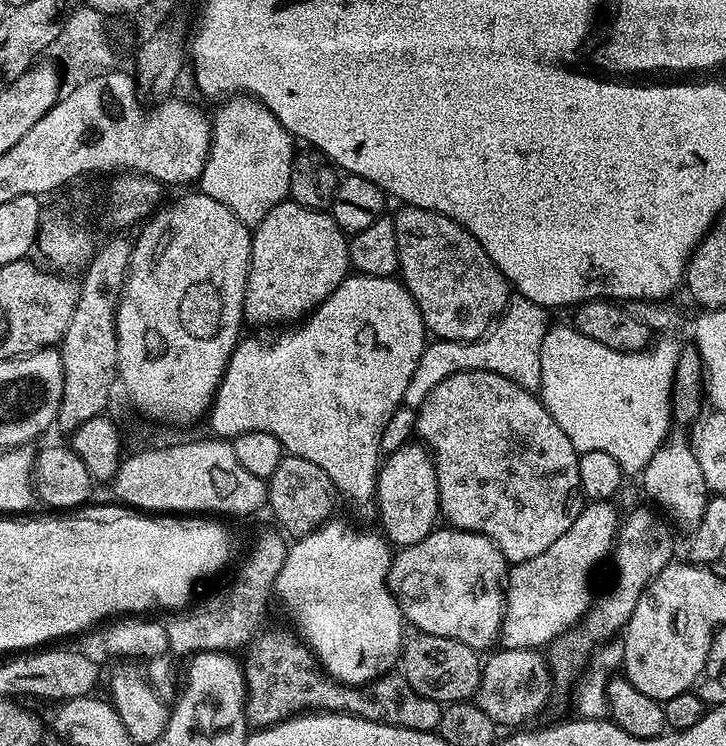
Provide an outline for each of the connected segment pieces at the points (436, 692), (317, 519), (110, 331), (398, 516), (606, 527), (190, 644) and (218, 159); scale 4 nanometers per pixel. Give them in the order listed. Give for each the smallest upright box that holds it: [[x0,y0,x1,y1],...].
[[398,634,481,704],[266,454,338,538],[56,236,132,434],[374,442,441,548],[498,502,618,649],[164,531,290,658],[198,94,294,226]]

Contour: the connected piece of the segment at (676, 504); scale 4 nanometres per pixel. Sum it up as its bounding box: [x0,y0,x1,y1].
[642,438,710,530]

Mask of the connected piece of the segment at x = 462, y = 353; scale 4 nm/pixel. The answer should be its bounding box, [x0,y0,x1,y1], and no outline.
[403,296,550,408]

